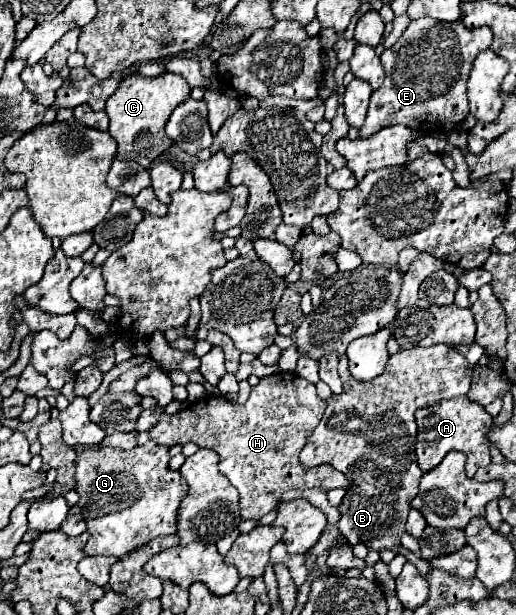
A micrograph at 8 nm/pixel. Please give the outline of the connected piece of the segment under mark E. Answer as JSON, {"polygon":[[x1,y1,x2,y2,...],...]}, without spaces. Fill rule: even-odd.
{"polygon":[[430,18,412,20,398,42,380,56,386,80,372,92,360,138,368,138,380,128,394,124,404,124,416,132,448,134,468,114,468,72,476,54,486,50,492,38,492,30,486,26,472,30,462,26,462,22,438,22]]}

